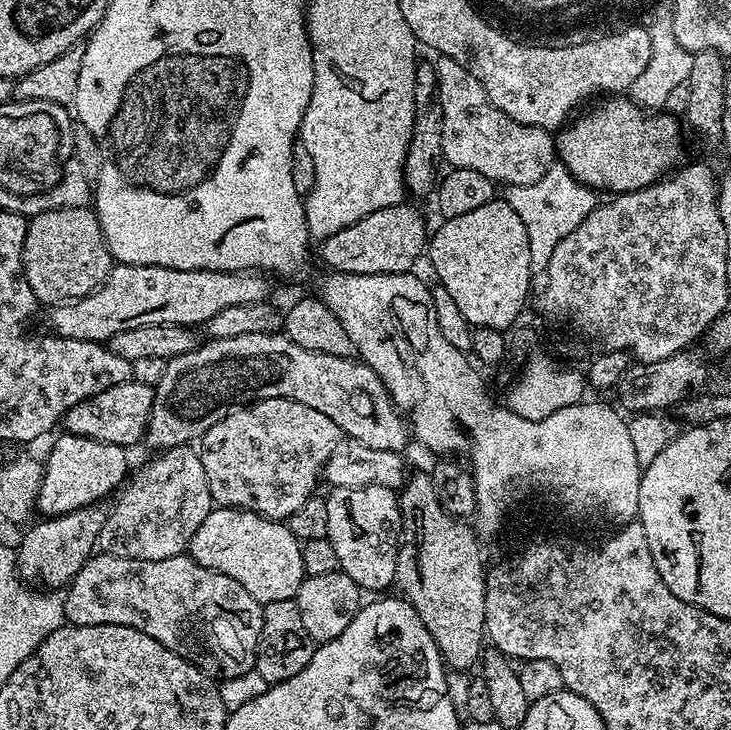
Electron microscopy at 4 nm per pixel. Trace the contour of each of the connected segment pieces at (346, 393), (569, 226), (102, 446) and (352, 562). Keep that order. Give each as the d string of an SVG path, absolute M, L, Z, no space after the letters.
M263 332L262 334L238 334L234 338L222 338L221 340L209 339L208 344L201 343L194 350L190 350L186 354L178 354L174 359L167 361L162 370L162 378L158 378L158 382L154 385L152 393L154 394L154 402L150 410L150 418L148 419L148 429L144 432L143 443L149 444L150 447L156 448L152 450L163 450L166 448L178 448L181 446L191 445L193 442L199 441L200 437L206 434L206 430L210 430L210 426L214 426L222 418L226 418L236 409L252 404L256 400L265 400L266 398L290 398L294 402L302 402L306 406L311 406L314 410L326 414L326 418L330 418L340 428L341 433L349 440L356 440L359 444L366 446L374 446L376 450L390 450L391 452L403 453L404 447L407 446L408 440L410 444L410 429L401 413L396 411L395 404L392 403L392 396L386 390L386 386L378 378L378 374L374 374L374 370L370 370L370 366L361 362L359 359L338 358L334 354L318 354L314 350L302 350L302 346L298 346L292 340L283 334L273 334Z
M553 162L548 172L533 184L513 184L507 189L508 205L515 210L518 218L522 218L522 226L526 226L526 238L530 242L530 258L533 265L546 266L550 262L550 254L554 254L554 246L566 238L589 216L597 206L598 197L593 189L570 174L570 170L559 162Z
M60 434L48 452L48 461L45 459L42 464L44 478L36 500L39 511L44 511L45 517L65 516L67 512L107 501L129 475L128 455L116 444L98 442L85 436Z
M371 484L365 488L332 488L326 496L326 519L330 521L327 540L338 554L339 571L346 573L365 593L380 594L396 584L398 550L402 539L400 502L397 493L386 486Z

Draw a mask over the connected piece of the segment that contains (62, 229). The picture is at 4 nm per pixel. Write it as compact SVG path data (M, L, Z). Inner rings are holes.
M88 206L55 208L31 217L20 261L24 263L24 277L30 290L44 306L89 296L104 285L114 267L98 218Z

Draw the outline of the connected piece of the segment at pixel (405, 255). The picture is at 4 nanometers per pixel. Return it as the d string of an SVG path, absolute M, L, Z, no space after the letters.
M408 202L386 206L366 214L358 222L323 237L320 256L333 272L350 274L398 274L412 272L416 259L425 255L430 243L430 228L424 225L424 216Z

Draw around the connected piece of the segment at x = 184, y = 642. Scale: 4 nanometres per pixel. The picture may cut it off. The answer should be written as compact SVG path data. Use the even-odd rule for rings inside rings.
M93 554L67 585L62 599L64 615L69 625L121 624L134 630L142 630L142 634L150 634L150 638L162 642L162 646L186 658L213 678L229 680L255 669L264 613L260 601L252 597L250 590L238 586L234 578L226 578L226 574L206 570L206 566L194 562L187 554L161 560L135 560Z

